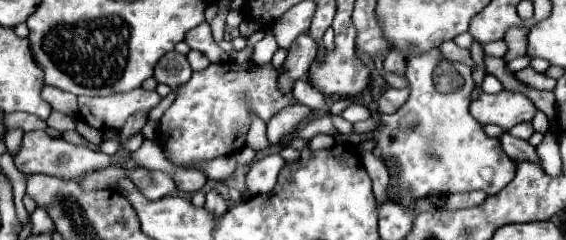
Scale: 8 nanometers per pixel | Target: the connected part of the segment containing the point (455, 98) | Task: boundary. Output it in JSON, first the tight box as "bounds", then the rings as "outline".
{"bounds":[372,49,516,201],"outline":[[[432,49],[426,53],[408,53],[406,79],[410,83],[408,101],[392,115],[374,115],[374,117],[380,117],[380,125],[372,131],[376,141],[374,155],[380,159],[396,157],[400,161],[398,177],[390,179],[390,191],[388,191],[390,199],[396,201],[398,189],[410,189],[412,195],[418,195],[418,197],[428,197],[430,191],[450,195],[450,193],[466,193],[476,189],[482,189],[488,195],[496,195],[500,189],[504,189],[508,181],[514,179],[516,165],[512,159],[508,159],[508,155],[504,155],[500,141],[490,139],[482,131],[482,125],[468,111],[470,93],[474,89],[470,67],[448,61],[446,57],[442,57],[440,49]]]}

